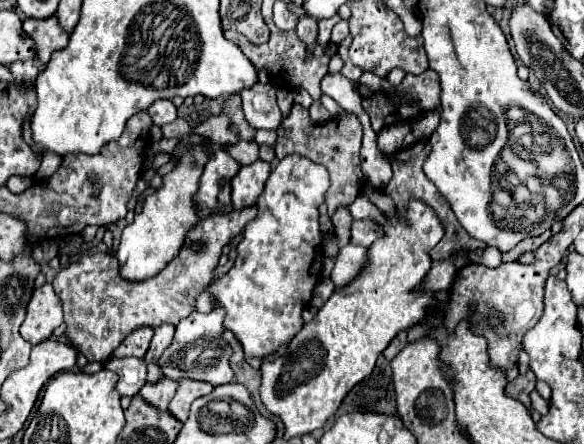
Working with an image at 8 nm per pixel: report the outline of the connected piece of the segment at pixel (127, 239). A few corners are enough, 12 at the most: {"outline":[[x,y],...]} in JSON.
{"outline":[[213,153],[175,161],[123,229],[125,279],[155,277],[201,219],[193,197]]}

